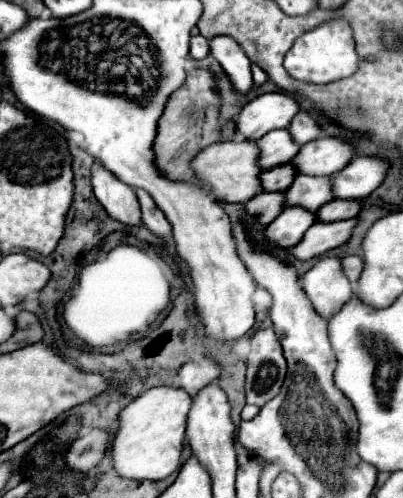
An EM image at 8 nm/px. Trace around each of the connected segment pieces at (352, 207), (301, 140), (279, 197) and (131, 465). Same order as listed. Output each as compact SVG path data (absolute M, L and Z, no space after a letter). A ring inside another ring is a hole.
M338 199L330 201L328 205L322 205L318 209L318 221L342 221L342 219L352 219L360 213L362 209L362 199Z
M300 111L300 113L292 119L288 131L292 133L294 141L298 141L298 145L304 145L304 143L308 143L308 141L314 141L314 139L320 135L320 123L318 123L316 117L310 115L308 111Z
M272 191L272 193L260 193L260 197L254 197L246 203L246 209L250 215L256 215L256 221L262 225L270 225L284 209L286 193L284 191Z
M152 387L140 393L122 411L120 431L116 433L110 449L110 455L114 457L114 469L120 473L120 477L158 481L178 471L190 407L192 397L180 387Z

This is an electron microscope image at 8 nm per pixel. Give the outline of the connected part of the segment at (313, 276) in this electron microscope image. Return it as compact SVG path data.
M322 257L304 277L302 287L316 311L326 319L352 295L352 283L344 277L340 257Z

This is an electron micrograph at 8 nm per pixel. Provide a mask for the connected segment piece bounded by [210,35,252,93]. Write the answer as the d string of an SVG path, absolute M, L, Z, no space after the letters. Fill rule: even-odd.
M212 37L210 39L210 53L228 73L234 89L240 93L250 91L252 87L252 73L250 73L250 59L242 51L242 47L232 37Z

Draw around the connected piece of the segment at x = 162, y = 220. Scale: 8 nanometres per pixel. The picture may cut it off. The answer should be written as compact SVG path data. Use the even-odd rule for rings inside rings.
M136 189L136 195L138 195L138 201L140 201L140 207L142 207L142 221L144 225L158 237L166 237L170 233L170 223L168 219L164 217L164 213L156 207L154 199L144 191L144 189Z

